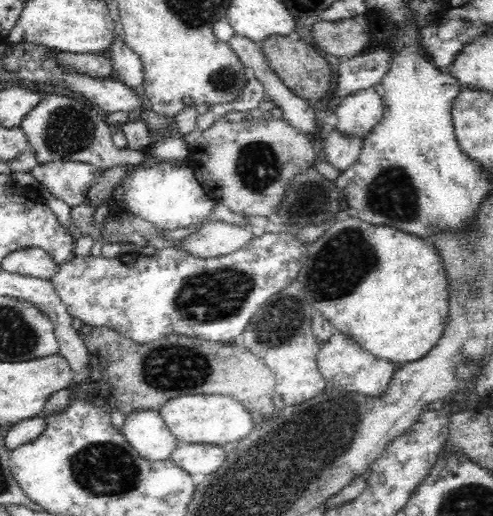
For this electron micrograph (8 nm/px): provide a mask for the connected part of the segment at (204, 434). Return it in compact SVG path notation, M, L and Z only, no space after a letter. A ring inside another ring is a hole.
M189 394L177 396L158 410L172 435L181 442L194 444L218 444L229 446L231 442L247 436L253 430L251 416L237 399L221 395Z

